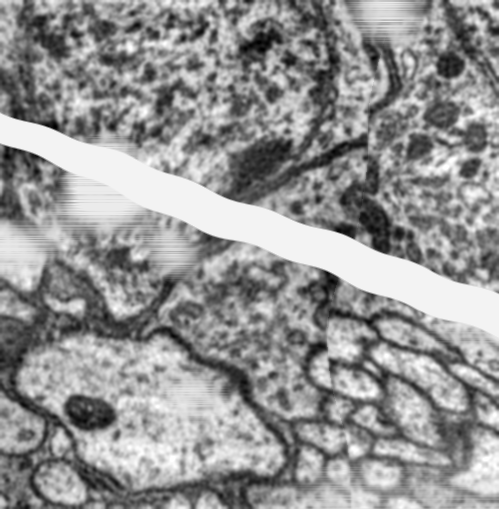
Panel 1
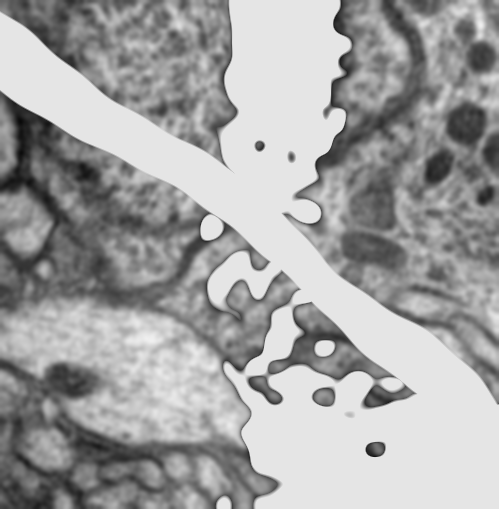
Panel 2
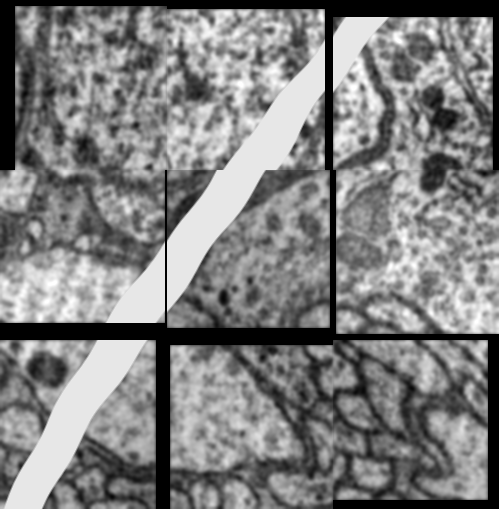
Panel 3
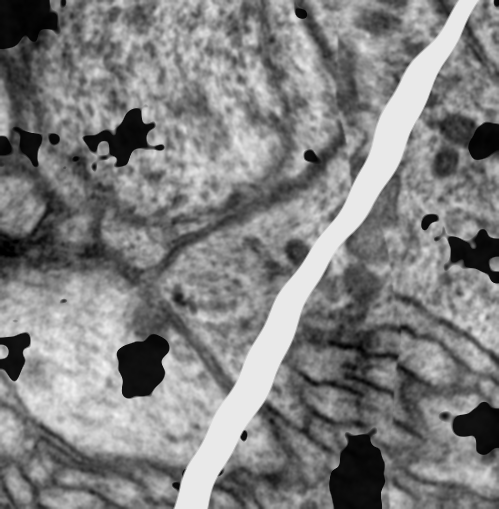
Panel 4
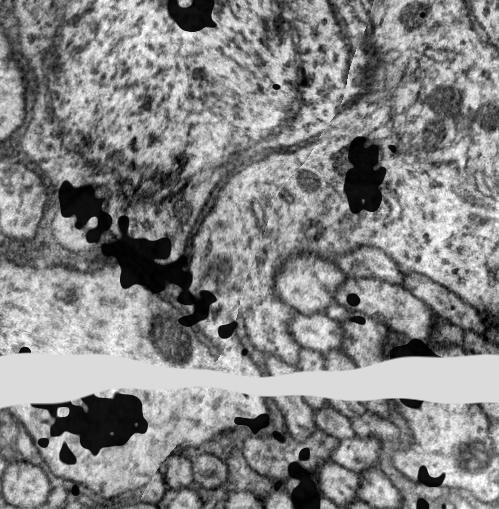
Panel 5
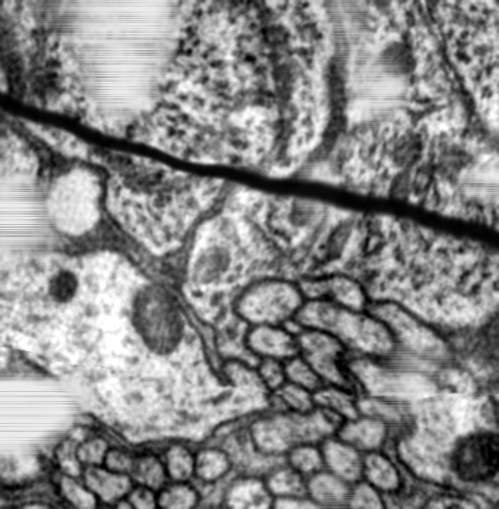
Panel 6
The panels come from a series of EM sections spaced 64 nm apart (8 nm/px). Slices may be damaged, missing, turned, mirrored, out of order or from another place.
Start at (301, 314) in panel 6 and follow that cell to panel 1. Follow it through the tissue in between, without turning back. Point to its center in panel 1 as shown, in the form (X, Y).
(427, 375)

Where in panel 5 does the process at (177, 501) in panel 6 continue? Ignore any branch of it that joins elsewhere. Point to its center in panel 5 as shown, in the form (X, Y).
(177, 504)

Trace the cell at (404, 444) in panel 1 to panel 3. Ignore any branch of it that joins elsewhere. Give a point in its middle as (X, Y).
(383, 446)

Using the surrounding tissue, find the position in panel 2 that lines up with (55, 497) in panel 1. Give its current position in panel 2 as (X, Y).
(47, 468)

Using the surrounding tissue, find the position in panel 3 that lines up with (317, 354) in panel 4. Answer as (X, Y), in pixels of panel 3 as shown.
(309, 311)

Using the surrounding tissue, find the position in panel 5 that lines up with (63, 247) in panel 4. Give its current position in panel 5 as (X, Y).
(69, 252)

